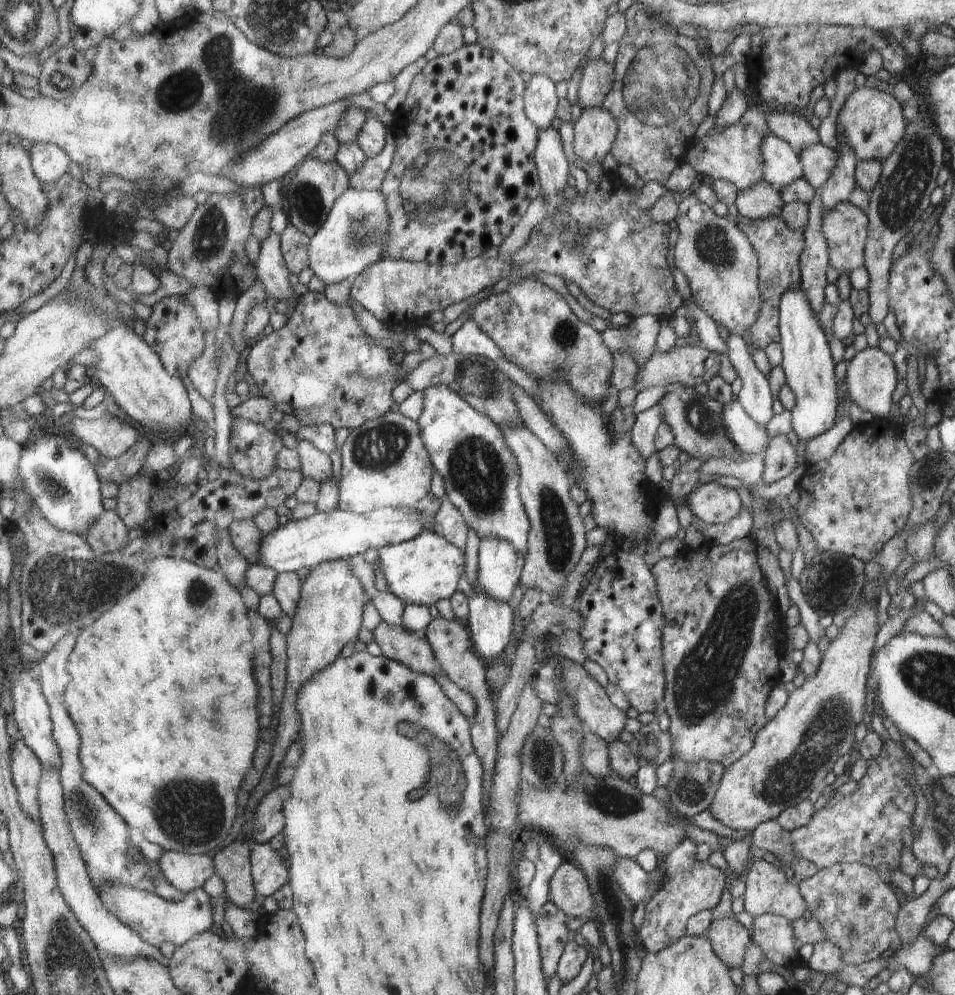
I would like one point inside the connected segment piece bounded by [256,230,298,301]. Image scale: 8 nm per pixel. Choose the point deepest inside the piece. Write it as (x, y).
(270, 267)

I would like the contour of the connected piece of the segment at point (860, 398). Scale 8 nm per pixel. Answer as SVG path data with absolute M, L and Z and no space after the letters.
M867 346L863 351L857 352L848 362L845 380L854 404L858 404L862 410L870 412L875 421L889 416L893 405L892 394L898 383L894 363L889 354L882 352L878 347Z

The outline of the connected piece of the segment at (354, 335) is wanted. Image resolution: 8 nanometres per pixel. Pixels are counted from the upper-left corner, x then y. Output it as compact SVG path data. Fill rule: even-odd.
M308 291L300 296L299 303L295 309L287 317L286 324L280 330L273 331L269 335L263 334L256 341L250 343L250 352L248 352L247 363L244 365L246 370L252 374L254 383L258 386L260 396L271 400L273 403L290 402L294 408L295 416L302 425L312 426L315 424L330 424L334 429L344 428L344 420L350 420L350 426L356 426L356 420L366 420L366 414L386 414L390 412L392 406L392 388L394 388L401 378L398 375L401 366L401 356L389 351L380 344L379 339L373 339L364 332L364 329L356 319L355 311L352 309L351 302L347 303L332 303L324 293L319 291Z

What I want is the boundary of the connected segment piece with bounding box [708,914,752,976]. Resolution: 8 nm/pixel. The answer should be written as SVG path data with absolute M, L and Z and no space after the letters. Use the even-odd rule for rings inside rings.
M733 914L729 918L718 918L711 922L708 938L716 950L716 954L738 973L743 975L740 969L747 954L748 945L752 943L751 935L735 918Z

